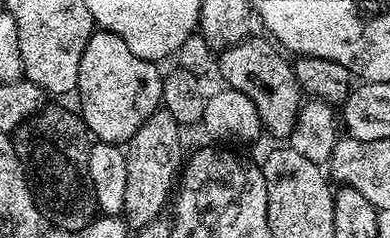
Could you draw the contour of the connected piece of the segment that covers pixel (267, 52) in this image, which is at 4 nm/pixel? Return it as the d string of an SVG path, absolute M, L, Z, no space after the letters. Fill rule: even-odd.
M249 36L223 51L218 58L218 74L228 81L225 83L231 89L239 92L253 106L260 117L260 126L280 138L276 140L284 140L294 132L302 105L302 91L293 63L287 62L283 58L285 55L267 37L256 37Z

